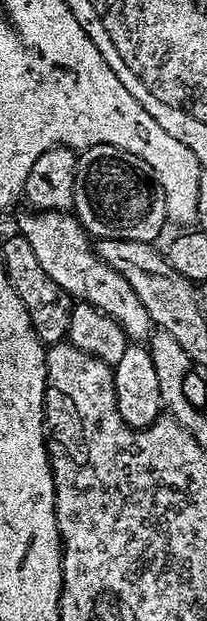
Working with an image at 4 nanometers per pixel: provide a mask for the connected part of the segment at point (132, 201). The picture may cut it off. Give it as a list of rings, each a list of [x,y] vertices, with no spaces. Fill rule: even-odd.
[[[95,144],[77,154],[72,213],[81,222],[86,233],[94,239],[114,238],[156,243],[161,229],[167,226],[165,196],[157,189],[157,181],[153,179],[147,164],[143,164],[139,156],[111,144]]]

